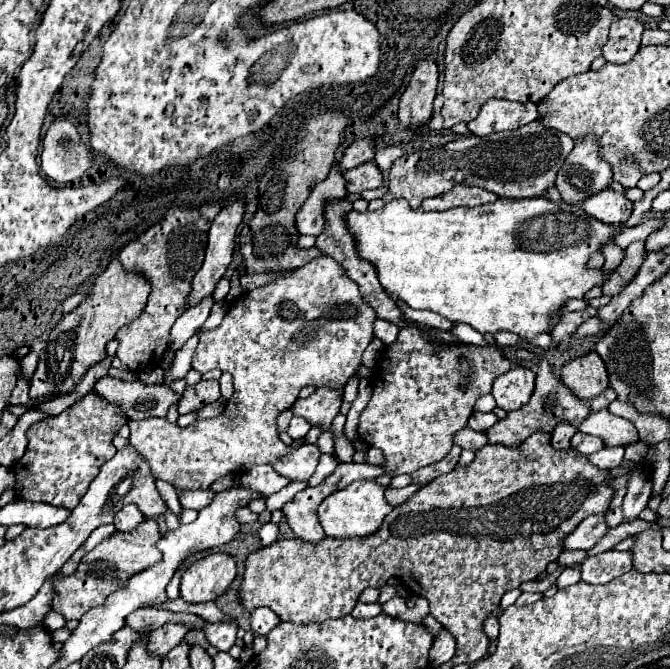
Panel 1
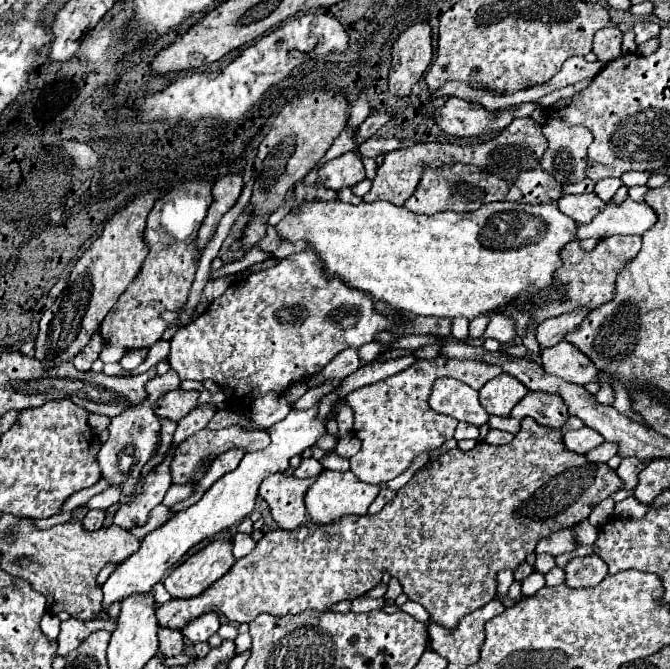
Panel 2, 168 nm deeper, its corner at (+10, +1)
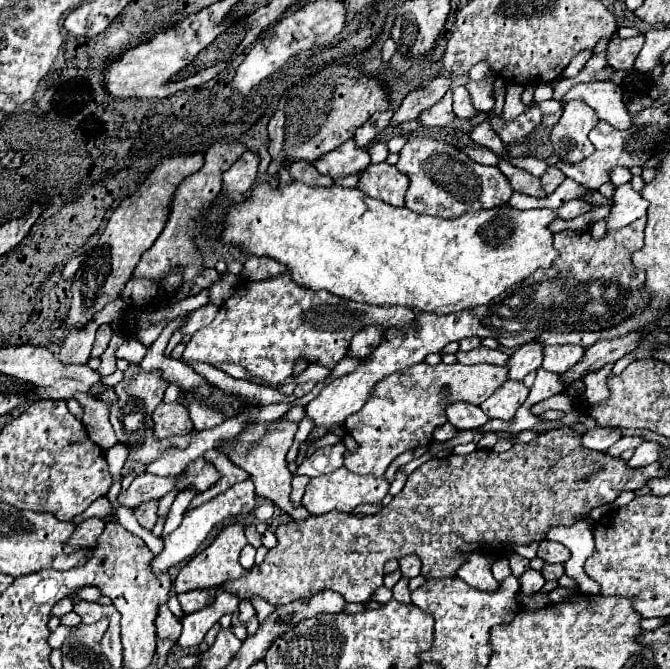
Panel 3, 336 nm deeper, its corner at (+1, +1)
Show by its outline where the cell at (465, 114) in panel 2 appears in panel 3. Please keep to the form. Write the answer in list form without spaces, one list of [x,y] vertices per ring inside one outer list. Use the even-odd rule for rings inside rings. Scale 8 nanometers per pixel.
[[[447,91],[439,103],[435,103],[431,109],[427,109],[425,113],[421,113],[419,121],[425,127],[445,127],[445,125],[449,125],[455,119],[455,113],[453,113],[451,105],[453,105],[451,91]]]

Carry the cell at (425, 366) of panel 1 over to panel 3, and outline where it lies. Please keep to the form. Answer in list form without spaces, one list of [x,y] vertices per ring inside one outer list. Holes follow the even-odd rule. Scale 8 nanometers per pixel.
[[[419,363],[405,371],[395,373],[393,377],[385,377],[383,381],[377,383],[365,407],[345,421],[345,431],[351,433],[353,439],[359,443],[357,453],[345,455],[345,467],[357,475],[383,477],[387,467],[393,463],[397,455],[415,447],[427,447],[433,441],[435,429],[447,423],[441,405],[443,385],[449,385],[453,401],[483,403],[507,379],[509,377],[505,365],[489,365],[489,363],[477,365],[439,363],[437,367]]]

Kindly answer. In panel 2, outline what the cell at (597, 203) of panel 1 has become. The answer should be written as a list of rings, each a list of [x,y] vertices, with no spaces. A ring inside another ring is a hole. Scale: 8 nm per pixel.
[[[588,193],[588,195],[562,195],[558,199],[556,207],[564,215],[574,219],[576,223],[590,223],[592,217],[596,217],[606,207],[606,203],[594,193]]]

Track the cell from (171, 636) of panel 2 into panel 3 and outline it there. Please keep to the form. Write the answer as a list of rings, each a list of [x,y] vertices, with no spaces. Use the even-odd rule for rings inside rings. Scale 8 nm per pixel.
[[[161,605],[155,625],[157,625],[157,637],[159,639],[169,639],[169,641],[177,643],[179,633],[181,633],[181,621],[169,611],[167,605]]]

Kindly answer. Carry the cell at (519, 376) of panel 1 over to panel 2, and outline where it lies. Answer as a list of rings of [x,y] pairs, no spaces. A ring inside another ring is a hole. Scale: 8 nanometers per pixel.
[[[502,373],[482,387],[482,393],[478,399],[488,415],[504,417],[526,393],[528,389],[516,377]]]

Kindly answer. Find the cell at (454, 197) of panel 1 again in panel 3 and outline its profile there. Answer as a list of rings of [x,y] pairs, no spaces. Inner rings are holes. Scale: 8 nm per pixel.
[[[409,137],[395,167],[411,179],[409,191],[405,195],[405,207],[421,215],[437,215],[443,219],[459,217],[467,211],[505,205],[515,193],[509,179],[501,173],[499,167],[479,165],[463,151],[457,151],[449,143],[437,139]]]

